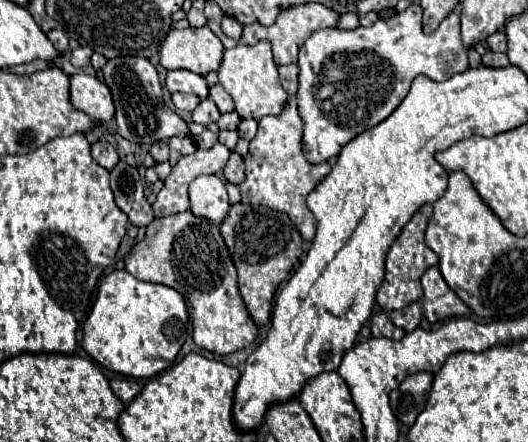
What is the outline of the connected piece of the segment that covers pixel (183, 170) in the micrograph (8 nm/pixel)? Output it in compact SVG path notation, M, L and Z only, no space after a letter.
M215 143L211 149L195 149L191 155L183 155L165 179L163 189L153 203L155 217L175 215L189 209L189 183L197 175L221 173L227 163L229 149L223 143Z

